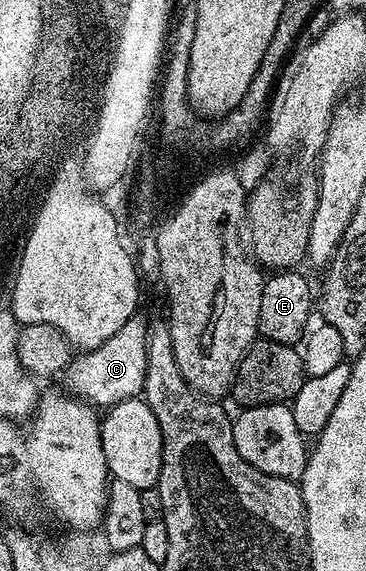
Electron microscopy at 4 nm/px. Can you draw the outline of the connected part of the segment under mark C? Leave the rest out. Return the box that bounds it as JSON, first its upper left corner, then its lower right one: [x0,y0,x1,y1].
[64,313,148,409]

